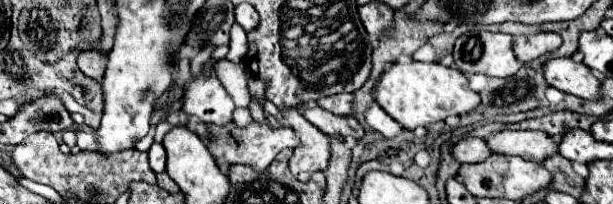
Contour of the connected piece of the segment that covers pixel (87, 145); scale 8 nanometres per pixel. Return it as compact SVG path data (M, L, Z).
M80 128L78 132L78 148L80 150L98 150L98 144L94 140L94 132L92 130L86 130L86 128Z

